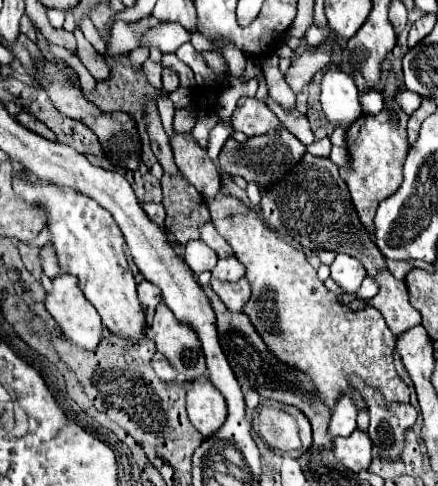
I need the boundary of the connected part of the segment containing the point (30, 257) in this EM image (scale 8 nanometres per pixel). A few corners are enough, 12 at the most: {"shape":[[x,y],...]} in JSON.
{"shape":[[19,244],[27,270],[43,280],[39,250],[33,244]]}

